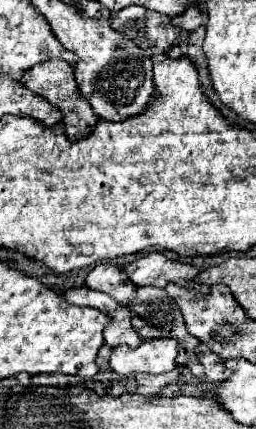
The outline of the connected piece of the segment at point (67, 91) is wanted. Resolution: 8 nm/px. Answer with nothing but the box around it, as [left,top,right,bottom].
[20,59,98,141]

